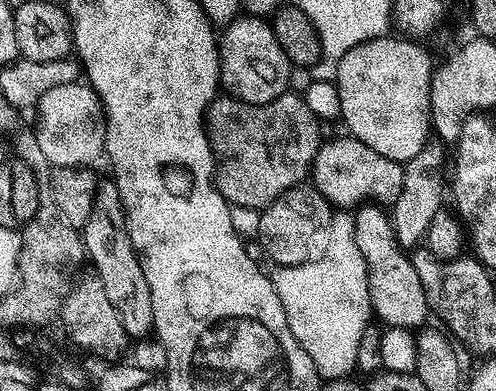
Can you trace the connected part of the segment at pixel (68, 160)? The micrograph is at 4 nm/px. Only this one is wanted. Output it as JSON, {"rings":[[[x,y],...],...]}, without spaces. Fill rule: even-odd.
{"rings":[[[73,81],[52,87],[35,106],[37,125],[34,125],[33,131],[41,158],[47,160],[52,167],[74,168],[88,165],[93,144],[83,131],[89,124],[88,118],[93,118],[96,114],[98,117],[99,107],[96,92],[87,84]]]}

